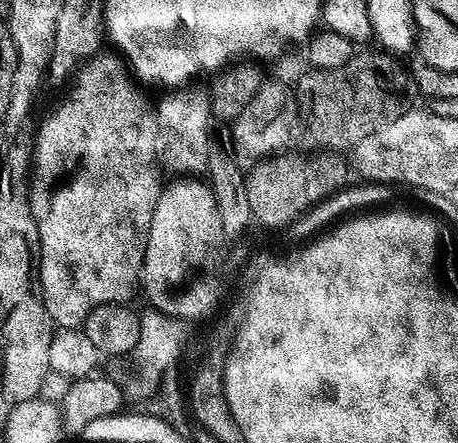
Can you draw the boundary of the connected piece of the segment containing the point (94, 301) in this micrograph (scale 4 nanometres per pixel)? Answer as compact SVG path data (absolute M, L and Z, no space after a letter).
M99 51L79 65L74 74L75 86L35 133L29 196L39 236L37 276L45 311L61 329L80 328L97 307L132 300L130 297L141 285L149 227L165 184L155 105L147 102L146 95L138 89L128 62L111 53Z

